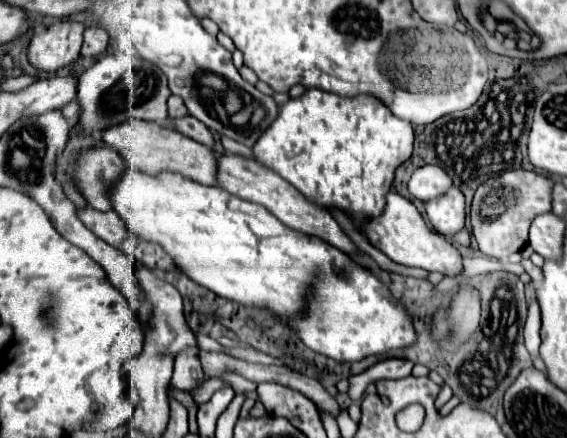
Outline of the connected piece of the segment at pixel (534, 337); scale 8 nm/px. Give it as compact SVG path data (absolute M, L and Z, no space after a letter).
M532 302L528 306L528 318L526 318L526 326L524 326L524 340L526 340L526 348L530 352L532 358L538 358L540 352L540 308L536 302Z

